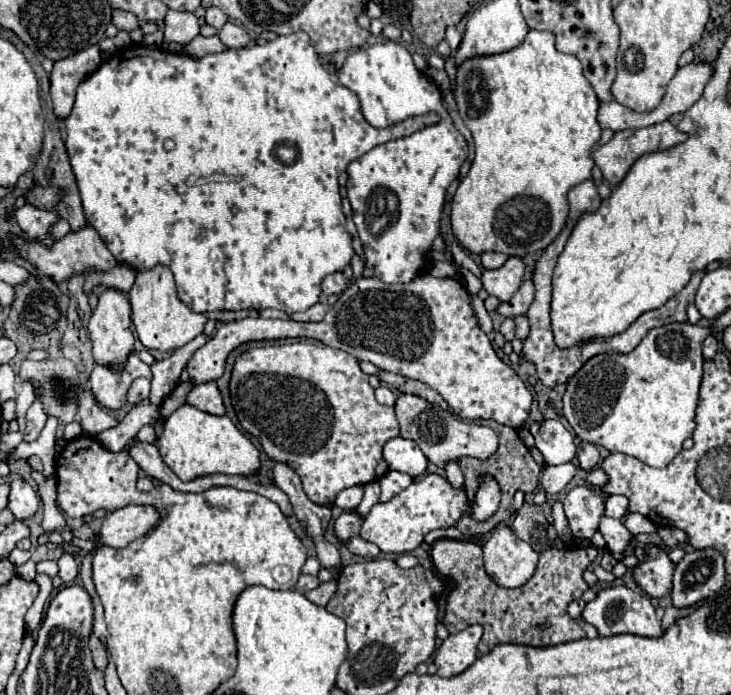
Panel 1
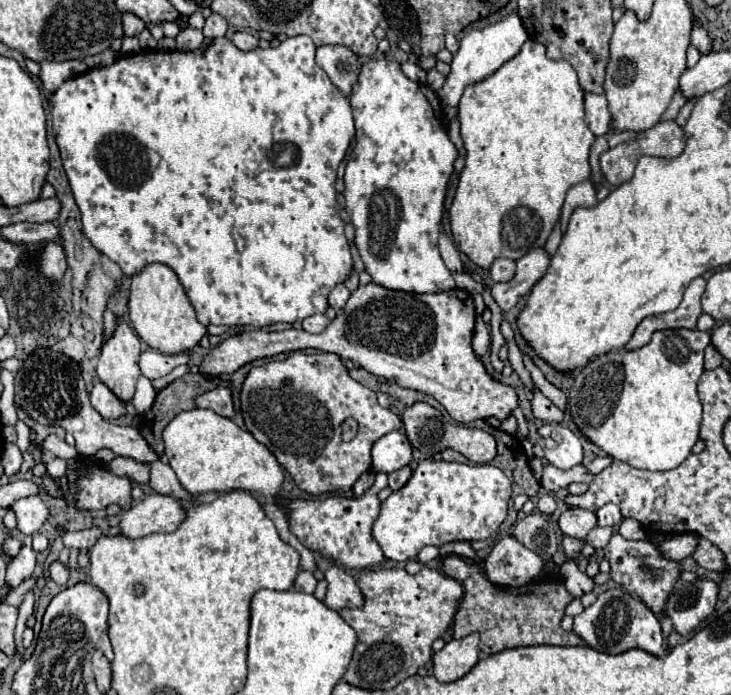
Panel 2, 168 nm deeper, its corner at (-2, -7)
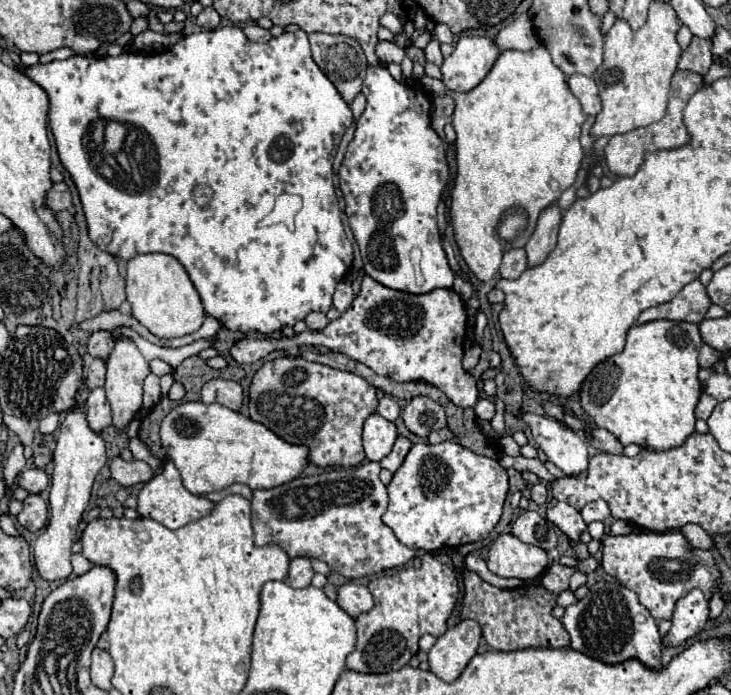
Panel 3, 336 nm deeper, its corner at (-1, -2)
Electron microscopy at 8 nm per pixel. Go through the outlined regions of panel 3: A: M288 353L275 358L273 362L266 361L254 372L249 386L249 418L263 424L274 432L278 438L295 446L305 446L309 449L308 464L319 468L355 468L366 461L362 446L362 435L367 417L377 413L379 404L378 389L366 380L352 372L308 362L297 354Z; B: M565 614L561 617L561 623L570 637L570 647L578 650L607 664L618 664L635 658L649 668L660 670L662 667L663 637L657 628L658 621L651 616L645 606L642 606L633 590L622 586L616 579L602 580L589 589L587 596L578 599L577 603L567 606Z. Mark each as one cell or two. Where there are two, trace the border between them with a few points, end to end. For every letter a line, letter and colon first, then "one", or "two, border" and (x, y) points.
A: one
B: one

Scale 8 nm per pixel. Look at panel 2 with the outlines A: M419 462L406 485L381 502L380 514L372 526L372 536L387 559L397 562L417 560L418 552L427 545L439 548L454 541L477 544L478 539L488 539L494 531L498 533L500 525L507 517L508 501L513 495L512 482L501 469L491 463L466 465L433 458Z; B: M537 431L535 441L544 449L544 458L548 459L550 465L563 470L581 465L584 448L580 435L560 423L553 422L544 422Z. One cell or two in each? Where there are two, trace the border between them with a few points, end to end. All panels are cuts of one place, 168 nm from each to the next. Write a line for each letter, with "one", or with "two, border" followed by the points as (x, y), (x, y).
A: one
B: one

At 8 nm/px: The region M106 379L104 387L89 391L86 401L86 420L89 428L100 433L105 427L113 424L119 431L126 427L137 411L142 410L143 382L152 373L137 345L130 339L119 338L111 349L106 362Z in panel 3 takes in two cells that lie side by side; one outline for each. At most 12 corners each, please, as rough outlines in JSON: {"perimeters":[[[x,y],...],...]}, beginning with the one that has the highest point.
{"perimeters":[[[119,338],[104,363],[112,424],[142,410],[152,370],[137,345]],[[104,387],[89,391],[86,420],[97,433],[112,424]]]}

